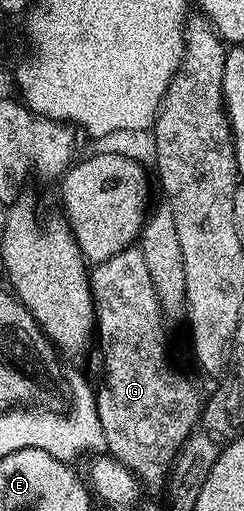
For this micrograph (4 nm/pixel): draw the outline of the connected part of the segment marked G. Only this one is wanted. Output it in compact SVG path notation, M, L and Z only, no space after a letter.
M131 246L123 250L120 254L116 254L112 258L108 258L103 264L93 265L90 272L90 289L94 295L94 314L96 317L96 348L102 351L102 376L106 379L106 388L98 388L96 399L98 401L98 417L100 418L100 426L102 433L106 439L104 448L109 455L115 460L119 460L127 470L136 477L143 489L151 488L152 491L158 492L167 487L170 479L170 470L174 467L174 460L178 453L182 451L184 442L190 437L190 431L196 426L200 415L200 396L198 400L198 392L194 389L194 384L182 372L174 369L174 364L170 361L170 348L166 345L166 327L167 321L162 314L162 307L156 296L154 283L152 282L152 274L148 274L148 262L144 262L144 254L141 247Z

